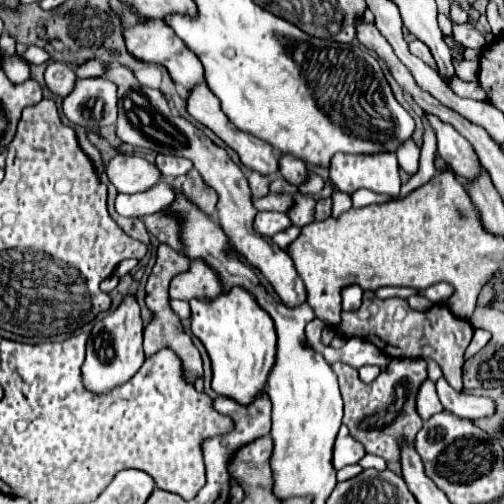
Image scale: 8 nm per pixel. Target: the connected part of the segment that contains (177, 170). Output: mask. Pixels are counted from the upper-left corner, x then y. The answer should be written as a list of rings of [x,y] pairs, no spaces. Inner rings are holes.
[[[158,154],[156,156],[156,168],[162,172],[162,176],[166,178],[180,178],[184,176],[190,168],[192,168],[192,162],[186,160],[186,158],[176,158],[176,156],[164,156],[164,154]]]

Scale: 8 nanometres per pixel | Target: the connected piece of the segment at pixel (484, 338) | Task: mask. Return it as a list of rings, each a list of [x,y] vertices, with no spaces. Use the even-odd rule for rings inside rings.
[[[476,329],[473,338],[466,349],[465,360],[477,354],[489,342],[491,338],[490,332],[483,329]]]

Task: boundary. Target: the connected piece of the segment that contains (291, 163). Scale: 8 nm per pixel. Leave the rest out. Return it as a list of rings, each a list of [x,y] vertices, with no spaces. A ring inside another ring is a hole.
[[[280,156],[280,174],[294,186],[302,186],[308,180],[308,168],[294,156]]]

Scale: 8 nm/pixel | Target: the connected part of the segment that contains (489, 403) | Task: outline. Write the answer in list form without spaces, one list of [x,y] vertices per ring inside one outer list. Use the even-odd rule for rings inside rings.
[[[440,378],[436,382],[436,390],[438,390],[438,398],[444,406],[444,410],[452,412],[458,418],[468,418],[468,420],[478,420],[478,418],[488,418],[494,416],[496,412],[496,402],[488,396],[474,396],[468,392],[456,392],[454,388],[450,388],[450,384]]]

